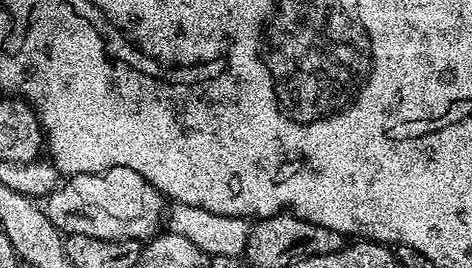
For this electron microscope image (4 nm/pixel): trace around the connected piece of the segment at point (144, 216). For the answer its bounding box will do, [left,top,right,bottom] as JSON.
[43,167,166,241]

